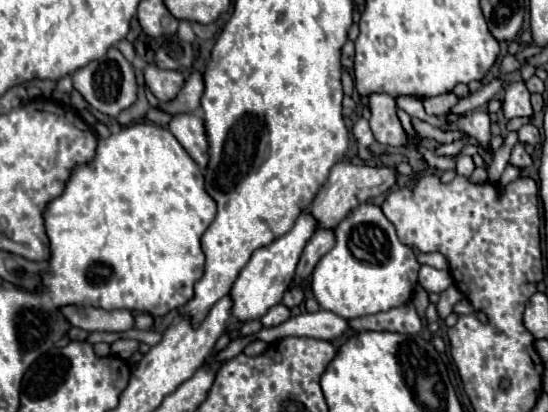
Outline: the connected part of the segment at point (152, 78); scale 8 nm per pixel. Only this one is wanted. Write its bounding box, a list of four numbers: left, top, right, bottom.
[145,63,183,101]

